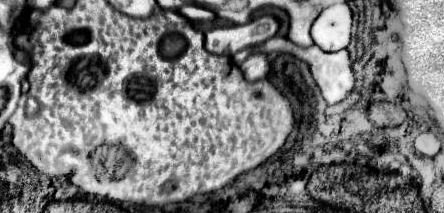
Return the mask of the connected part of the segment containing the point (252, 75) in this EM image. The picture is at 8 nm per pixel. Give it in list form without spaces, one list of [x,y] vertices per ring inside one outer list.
[[[253,54],[241,64],[241,72],[247,80],[261,80],[269,74],[269,60],[265,54]]]

